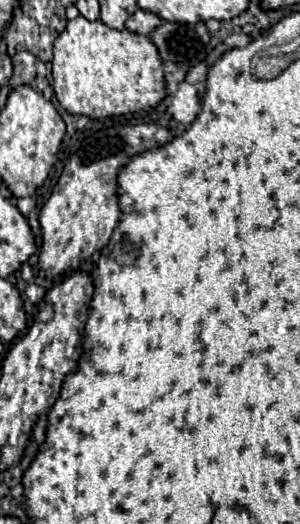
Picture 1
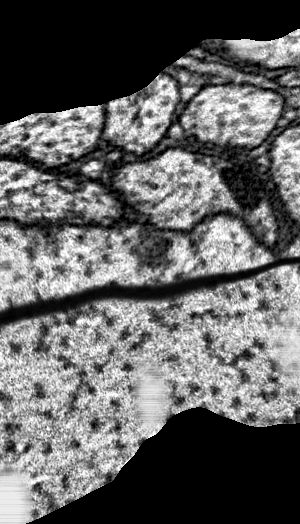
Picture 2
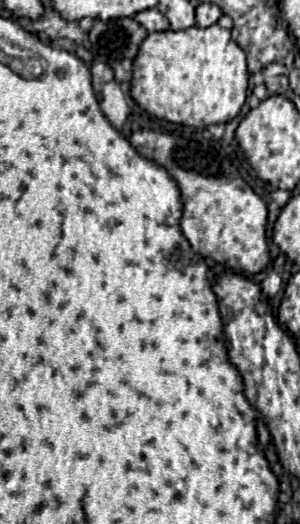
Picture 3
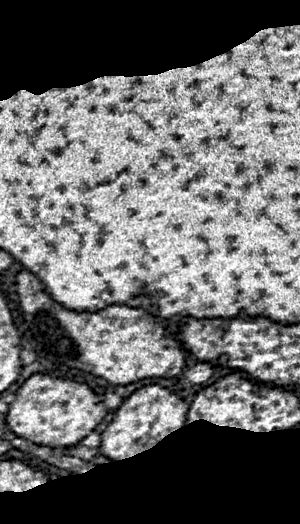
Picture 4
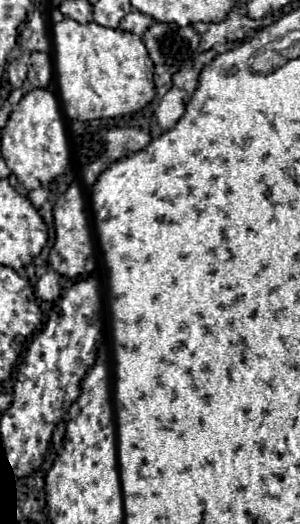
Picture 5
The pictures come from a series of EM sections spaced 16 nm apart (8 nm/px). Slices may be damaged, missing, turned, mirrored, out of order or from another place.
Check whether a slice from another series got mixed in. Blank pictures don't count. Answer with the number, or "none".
none

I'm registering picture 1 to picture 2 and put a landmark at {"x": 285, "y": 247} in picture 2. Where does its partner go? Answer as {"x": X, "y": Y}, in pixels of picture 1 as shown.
{"x": 175, "y": 122}

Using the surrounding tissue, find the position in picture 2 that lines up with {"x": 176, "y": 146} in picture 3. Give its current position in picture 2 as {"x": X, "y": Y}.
{"x": 258, "y": 200}

